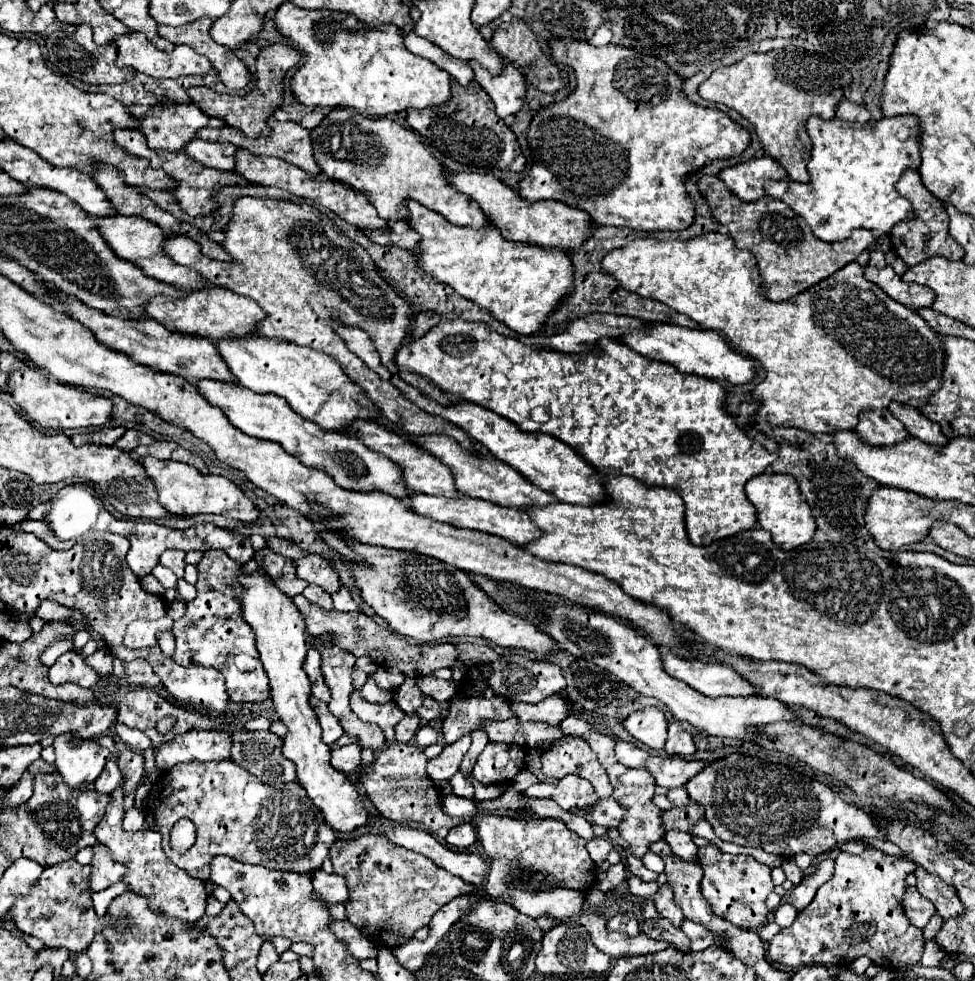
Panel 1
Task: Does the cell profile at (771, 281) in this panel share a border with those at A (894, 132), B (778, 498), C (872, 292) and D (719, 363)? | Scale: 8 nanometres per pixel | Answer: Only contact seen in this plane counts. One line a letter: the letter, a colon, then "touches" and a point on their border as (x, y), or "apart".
A: touches (810, 225)
B: apart
C: touches (761, 276)
D: apart

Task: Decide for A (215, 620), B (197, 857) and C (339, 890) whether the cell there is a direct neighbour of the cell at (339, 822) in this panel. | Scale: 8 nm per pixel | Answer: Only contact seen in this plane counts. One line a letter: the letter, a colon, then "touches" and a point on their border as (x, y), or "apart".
A: touches (252, 632)
B: touches (316, 806)
C: apart

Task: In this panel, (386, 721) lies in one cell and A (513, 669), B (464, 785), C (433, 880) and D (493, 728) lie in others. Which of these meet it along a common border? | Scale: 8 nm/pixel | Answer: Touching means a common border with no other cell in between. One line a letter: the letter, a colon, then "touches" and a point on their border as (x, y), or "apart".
A: apart
B: apart
C: apart
D: apart

